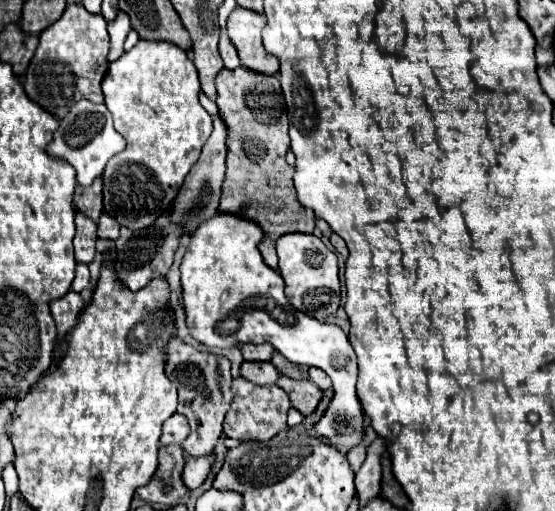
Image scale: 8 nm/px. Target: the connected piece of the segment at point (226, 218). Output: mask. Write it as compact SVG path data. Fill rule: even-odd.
M222 212L214 214L210 220L204 220L194 230L194 234L190 236L190 244L184 254L182 266L180 266L188 330L198 342L210 348L230 348L230 346L244 344L244 342L252 342L252 344L270 342L290 362L316 366L324 370L334 384L334 396L324 416L314 424L314 432L322 436L326 444L348 454L348 450L364 442L364 410L356 394L356 372L358 372L356 354L352 350L348 336L342 332L340 326L320 322L290 306L290 302L284 296L282 276L264 262L258 250L258 244L262 242L262 238L264 238L264 232L256 222L238 218L234 214L222 214Z

